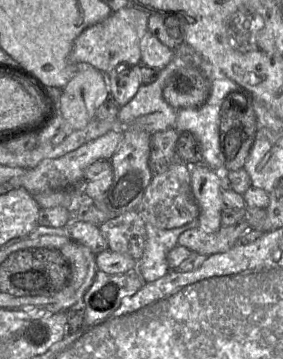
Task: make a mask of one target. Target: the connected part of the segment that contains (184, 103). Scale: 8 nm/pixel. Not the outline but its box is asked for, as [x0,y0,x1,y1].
[162,67,211,110]

